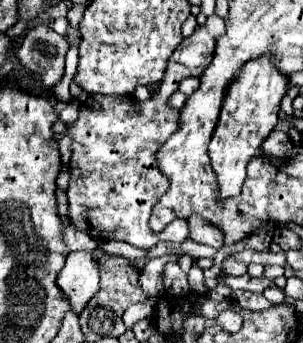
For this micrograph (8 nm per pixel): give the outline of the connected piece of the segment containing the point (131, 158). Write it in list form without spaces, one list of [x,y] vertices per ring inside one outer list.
[[[212,16],[204,26],[196,28],[190,38],[184,38],[168,58],[166,76],[150,100],[132,102],[124,96],[96,94],[82,102],[78,120],[68,126],[72,134],[72,180],[66,194],[76,230],[84,230],[100,240],[124,240],[142,250],[152,248],[160,240],[182,244],[188,238],[188,226],[184,230],[166,228],[160,234],[154,234],[148,226],[154,202],[158,202],[170,186],[168,178],[158,170],[154,154],[178,126],[180,112],[166,104],[168,98],[178,90],[182,78],[200,76],[204,72],[212,60],[216,38],[224,34],[224,26],[222,18]]]

